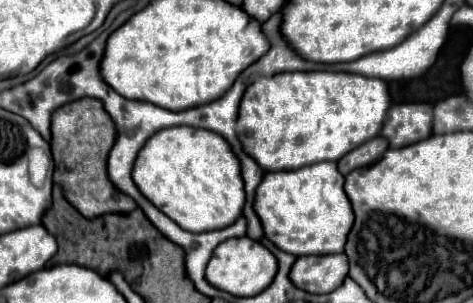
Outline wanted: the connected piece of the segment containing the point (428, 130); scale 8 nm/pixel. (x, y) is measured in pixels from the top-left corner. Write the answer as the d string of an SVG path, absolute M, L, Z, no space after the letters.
M398 103L398 105L392 105L388 109L388 115L386 115L386 121L382 125L380 135L386 137L390 147L394 147L394 149L414 145L414 143L424 141L432 135L432 117L434 117L434 111L432 111L432 105L428 105L428 103Z

